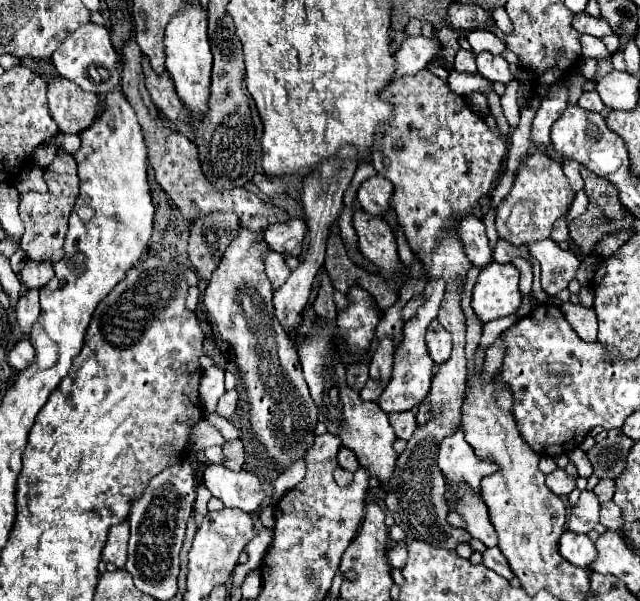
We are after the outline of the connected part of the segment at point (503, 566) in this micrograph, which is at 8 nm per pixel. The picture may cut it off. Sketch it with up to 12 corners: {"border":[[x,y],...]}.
{"border":[[499,548],[483,552],[483,566],[505,580],[513,578]]}

